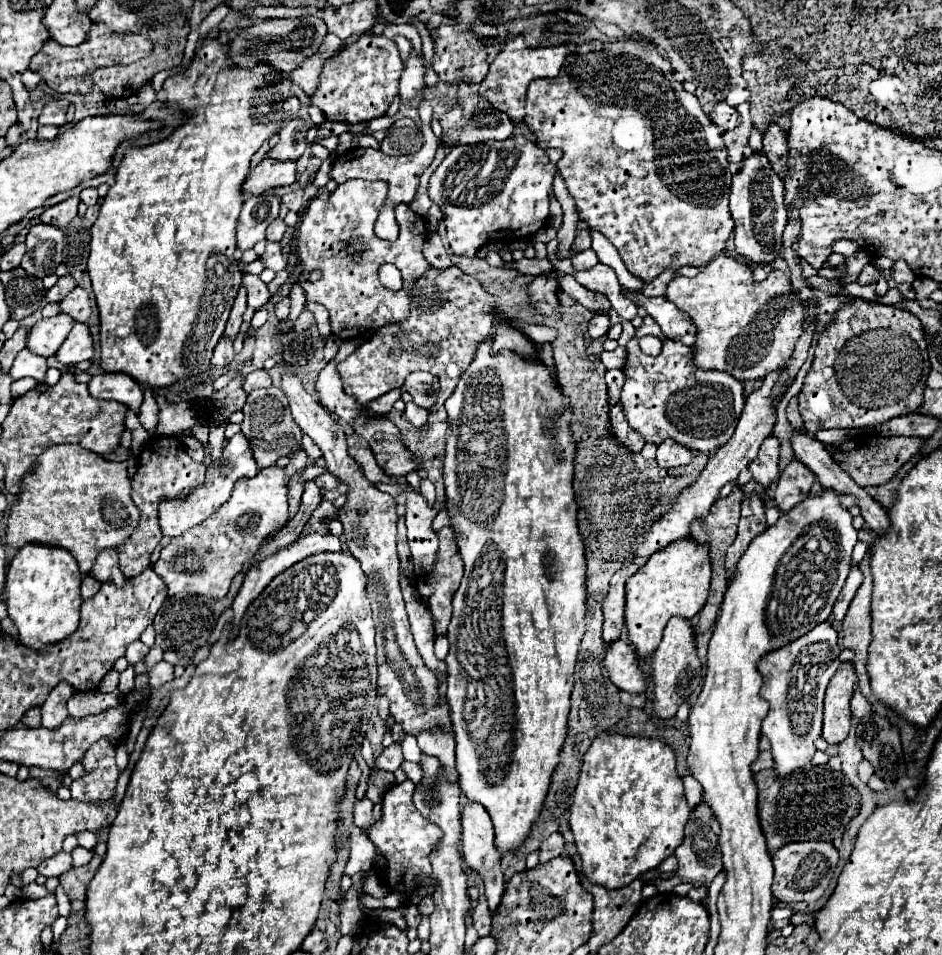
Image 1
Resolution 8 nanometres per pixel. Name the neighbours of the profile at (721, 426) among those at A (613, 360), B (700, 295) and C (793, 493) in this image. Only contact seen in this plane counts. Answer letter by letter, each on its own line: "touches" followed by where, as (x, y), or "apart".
A: touches (626, 357)
B: touches (711, 369)
C: apart

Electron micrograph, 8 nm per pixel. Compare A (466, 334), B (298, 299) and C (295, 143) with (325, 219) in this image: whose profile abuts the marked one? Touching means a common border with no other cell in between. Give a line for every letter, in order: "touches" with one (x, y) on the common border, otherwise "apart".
A: touches (410, 302)
B: touches (302, 290)
C: apart

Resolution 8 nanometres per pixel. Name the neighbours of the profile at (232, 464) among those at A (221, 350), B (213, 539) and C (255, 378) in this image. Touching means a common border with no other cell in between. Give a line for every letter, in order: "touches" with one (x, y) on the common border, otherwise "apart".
A: apart
B: touches (219, 506)
C: apart

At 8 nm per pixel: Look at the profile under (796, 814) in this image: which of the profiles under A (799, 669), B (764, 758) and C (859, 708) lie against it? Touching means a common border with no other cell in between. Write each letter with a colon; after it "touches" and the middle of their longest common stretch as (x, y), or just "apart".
A: touches (788, 773)
B: touches (761, 770)
C: apart

